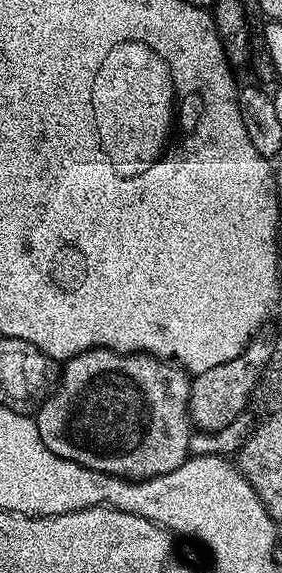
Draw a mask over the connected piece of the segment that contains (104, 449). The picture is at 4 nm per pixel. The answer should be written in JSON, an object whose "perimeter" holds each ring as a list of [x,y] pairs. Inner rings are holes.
{"perimeter":[[[92,348],[86,352],[80,352],[78,356],[72,356],[70,360],[64,361],[59,379],[55,387],[45,397],[40,408],[35,413],[39,438],[43,438],[43,446],[51,450],[59,458],[67,458],[79,466],[87,466],[91,470],[99,470],[103,474],[122,476],[125,480],[150,480],[163,474],[171,474],[171,470],[179,470],[183,462],[189,459],[189,432],[191,433],[191,421],[189,418],[189,388],[191,385],[190,373],[176,363],[168,360],[160,360],[158,356],[149,356],[146,352],[116,352],[110,348]]]}

